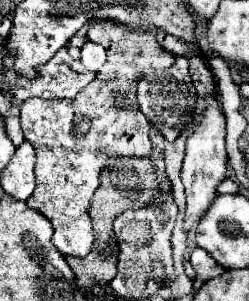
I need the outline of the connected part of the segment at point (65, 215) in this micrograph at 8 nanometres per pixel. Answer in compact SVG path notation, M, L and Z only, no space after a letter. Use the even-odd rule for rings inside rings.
M96 21L88 29L88 39L104 45L108 51L106 63L96 73L96 79L86 85L74 99L26 99L20 107L20 125L24 139L36 149L36 189L28 197L26 205L40 211L54 227L54 245L62 255L86 257L94 243L94 229L88 215L90 199L100 185L100 175L106 163L114 157L148 157L152 153L150 123L140 111L136 87L146 71L170 69L174 65L174 55L164 51L152 33L130 31L126 25L116 21Z

